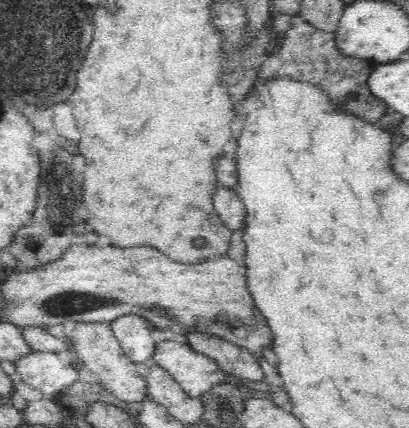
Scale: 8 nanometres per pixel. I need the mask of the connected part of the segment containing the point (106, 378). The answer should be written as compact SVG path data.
M80 321L75 324L71 337L74 351L79 358L76 360L85 365L92 373L96 374L100 383L124 403L140 402L148 396L147 382L144 376L136 370L137 364L132 362L123 352L118 339L113 333L110 322Z

